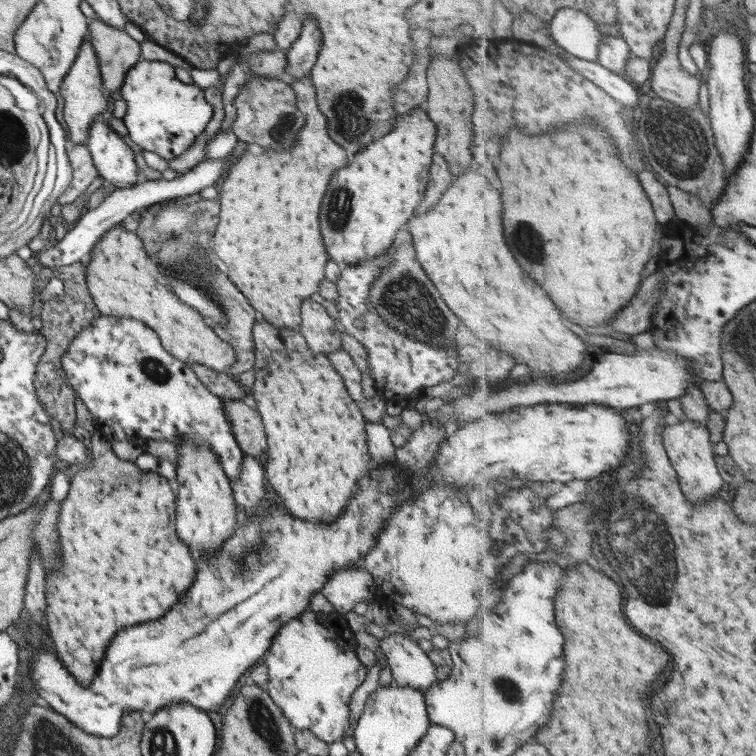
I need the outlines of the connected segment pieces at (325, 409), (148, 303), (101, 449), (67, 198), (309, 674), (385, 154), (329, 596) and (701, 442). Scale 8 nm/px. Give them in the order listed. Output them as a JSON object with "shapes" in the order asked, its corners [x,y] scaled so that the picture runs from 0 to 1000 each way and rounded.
{"shapes":[[[[337,426],[335,451],[336,505],[333,511],[337,541],[345,552],[353,606],[349,615],[353,638],[366,651],[381,680],[406,689],[435,693],[448,685],[462,659],[467,656],[475,632],[485,630],[489,603],[485,599],[483,554],[474,536],[458,519],[451,497],[443,492],[431,470],[414,468],[394,435],[374,435],[357,431],[353,426]]],[[[160,295],[149,296],[139,310],[134,310],[134,315],[126,320],[126,325],[120,328],[115,339],[118,343],[111,370],[127,409],[135,418],[177,422],[194,431],[209,444],[216,462],[239,479],[249,481],[261,479],[291,493],[298,493],[298,489],[306,488],[306,481],[311,479],[311,464],[306,456],[284,443],[258,409],[242,398],[237,398],[237,394],[228,389],[225,374],[213,362],[213,357],[206,349],[196,341],[188,327],[187,316],[180,308],[165,304]]],[[[124,569],[120,575],[120,614],[115,619],[110,618],[110,622],[103,623],[97,631],[94,631],[91,648],[83,661],[79,663],[78,683],[75,683],[75,696],[73,701],[78,706],[78,720],[81,720],[81,735],[83,735],[83,751],[78,757],[67,757],[62,762],[62,780],[60,780],[60,815],[62,820],[62,833],[65,841],[70,848],[73,865],[79,877],[89,885],[89,889],[101,899],[104,907],[118,907],[120,897],[126,894],[128,889],[128,881],[136,870],[136,862],[147,844],[152,841],[155,833],[163,833],[168,828],[179,828],[187,825],[187,823],[197,823],[197,820],[205,820],[205,817],[213,817],[245,783],[247,778],[253,775],[255,765],[258,765],[259,743],[253,735],[247,722],[242,717],[237,717],[237,710],[233,706],[231,698],[231,651],[229,651],[224,636],[217,634],[210,627],[202,627],[202,624],[194,624],[189,627],[177,611],[171,608],[157,607],[147,595],[144,583],[139,581],[128,569]]],[[[111,188],[97,190],[94,198],[87,202],[95,228],[95,239],[91,241],[91,246],[74,265],[74,270],[79,272],[91,270],[104,258],[108,258],[112,254],[112,249],[130,231]]],[[[403,807],[402,815],[386,817],[376,823],[364,835],[358,852],[348,865],[349,880],[353,884],[353,905],[351,913],[364,934],[388,963],[409,966],[425,981],[433,984],[448,980],[462,959],[462,921],[480,902],[485,882],[480,880],[470,864],[471,849],[467,836],[458,825],[434,813]]],[[[556,139],[538,151],[524,151],[517,175],[480,193],[459,220],[438,230],[422,275],[433,343],[450,352],[470,351],[517,329],[525,306],[536,300],[565,249],[573,185],[575,165]]],[[[475,751],[443,754],[433,761],[427,776],[422,779],[444,810],[467,807],[472,796],[492,798],[496,772],[491,759]]],[[[906,552],[896,561],[881,562],[877,569],[877,585],[892,615],[902,642],[902,648],[909,659],[919,667],[934,664],[959,643],[960,634],[951,624],[950,612],[946,608],[944,586],[940,582],[939,569],[930,558],[914,556]]]]}

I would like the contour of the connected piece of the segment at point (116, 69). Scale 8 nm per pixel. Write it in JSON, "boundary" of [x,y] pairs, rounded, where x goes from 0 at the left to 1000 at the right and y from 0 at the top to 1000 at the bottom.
{"boundary":[[[128,24],[115,28],[116,53],[131,81],[136,120],[155,122],[168,93],[185,81],[185,61],[164,40],[136,32]]]}

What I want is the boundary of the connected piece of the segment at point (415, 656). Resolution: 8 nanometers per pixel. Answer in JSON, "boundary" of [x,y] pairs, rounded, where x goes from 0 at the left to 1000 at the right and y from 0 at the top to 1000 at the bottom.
{"boundary":[[[521,837],[515,843],[508,843],[501,847],[501,856],[508,865],[512,881],[515,881],[519,903],[524,907],[549,910],[549,913],[558,915],[578,899],[575,897],[575,881],[549,848],[532,841],[533,839]]]}

